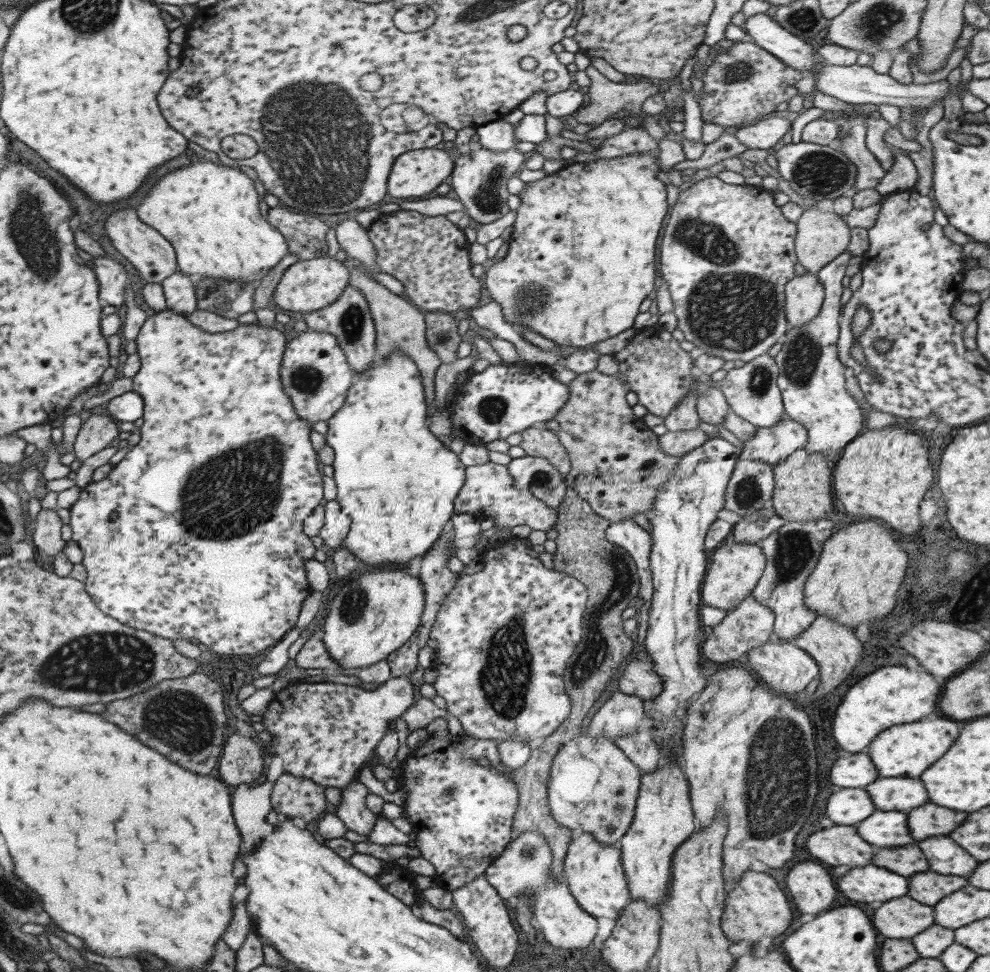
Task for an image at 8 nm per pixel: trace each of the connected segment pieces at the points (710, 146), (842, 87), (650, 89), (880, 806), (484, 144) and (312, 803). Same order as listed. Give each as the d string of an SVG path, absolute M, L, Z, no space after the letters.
M723 127L723 132L719 134L716 140L705 145L703 154L697 160L684 159L672 166L671 169L680 171L683 169L706 169L717 164L717 162L721 162L721 160L725 160L725 158L731 158L731 156L742 153L746 148L743 144L739 144L731 130L731 128Z
M817 59L815 70L809 74L815 80L815 91L823 92L836 100L849 104L892 104L898 108L904 106L928 108L936 99L942 101L948 88L946 79L925 85L913 83L903 85L898 84L887 73L878 74L867 65L859 66L854 63L851 66L837 66L828 64L822 59Z
M589 64L585 69L585 74L589 77L591 84L589 84L589 90L587 90L587 96L589 97L589 103L585 107L579 107L576 115L573 118L574 123L590 124L591 129L600 125L605 119L611 118L611 114L615 112L632 112L633 115L641 120L641 127L645 129L651 137L655 140L661 139L664 136L663 130L656 122L656 116L654 109L650 107L651 98L655 95L658 88L655 85L647 84L647 82L637 82L634 84L623 84L610 82L601 73L599 73L594 67Z
M877 777L865 788L869 794L871 804L877 810L911 810L913 806L921 806L921 802L927 802L925 790L921 788L921 782L915 778L881 778Z
M503 119L495 120L489 123L482 123L475 129L479 146L481 146L481 148L487 148L487 150L491 150L491 152L505 152L505 150L515 147L517 151L524 154L535 147L535 144L532 142L518 142L515 144L515 142L513 142L513 139L515 139L513 138L513 126L506 121L503 121Z
M283 772L272 784L272 809L301 825L318 819L321 812L326 812L330 807L325 801L324 788L309 779Z

